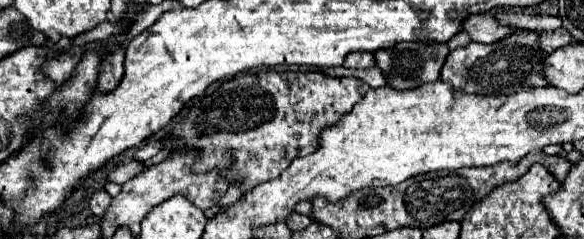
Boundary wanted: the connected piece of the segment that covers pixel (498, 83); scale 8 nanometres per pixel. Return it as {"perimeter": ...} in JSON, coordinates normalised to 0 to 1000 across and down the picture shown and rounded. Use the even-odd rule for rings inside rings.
{"perimeter":[[[885,126],[848,184],[803,176],[796,201],[783,201],[765,234],[755,293],[755,335],[769,343],[786,385],[824,402],[882,393],[902,368],[940,360],[940,335],[933,335],[930,310],[930,259],[937,226],[926,218],[923,151],[926,134],[920,126]]]}

